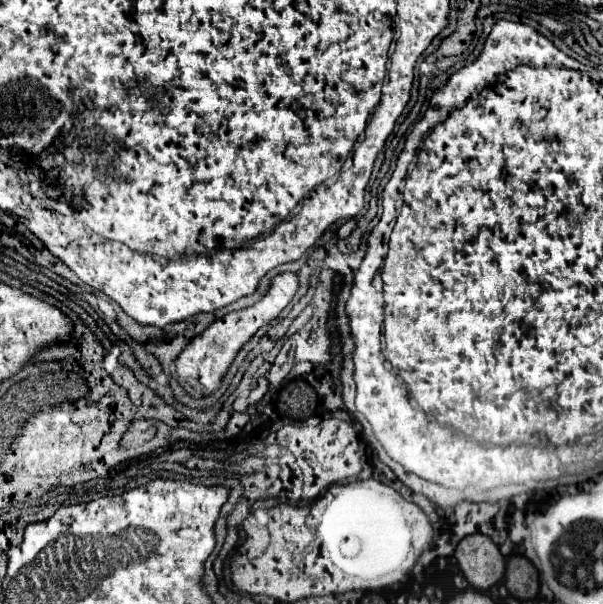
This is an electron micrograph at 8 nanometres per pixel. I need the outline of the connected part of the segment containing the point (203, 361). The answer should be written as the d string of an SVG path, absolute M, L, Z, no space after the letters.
M282 273L278 277L272 279L272 285L266 293L266 297L262 297L256 305L246 307L242 311L232 311L228 315L224 315L222 319L214 321L202 335L194 337L186 349L180 353L180 357L176 359L176 373L178 373L178 381L182 385L196 381L202 387L206 387L206 393L218 389L220 379L224 377L224 373L228 371L232 359L236 357L238 349L250 341L250 337L270 319L278 317L278 313L290 303L290 299L294 297L294 293L298 291L298 275L296 273Z

